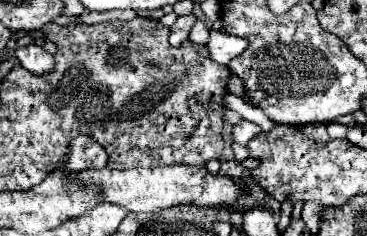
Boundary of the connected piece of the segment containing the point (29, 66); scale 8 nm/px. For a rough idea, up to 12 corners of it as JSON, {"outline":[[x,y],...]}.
{"outline":[[36,44],[16,48],[16,58],[38,76],[54,68],[54,56]]}

